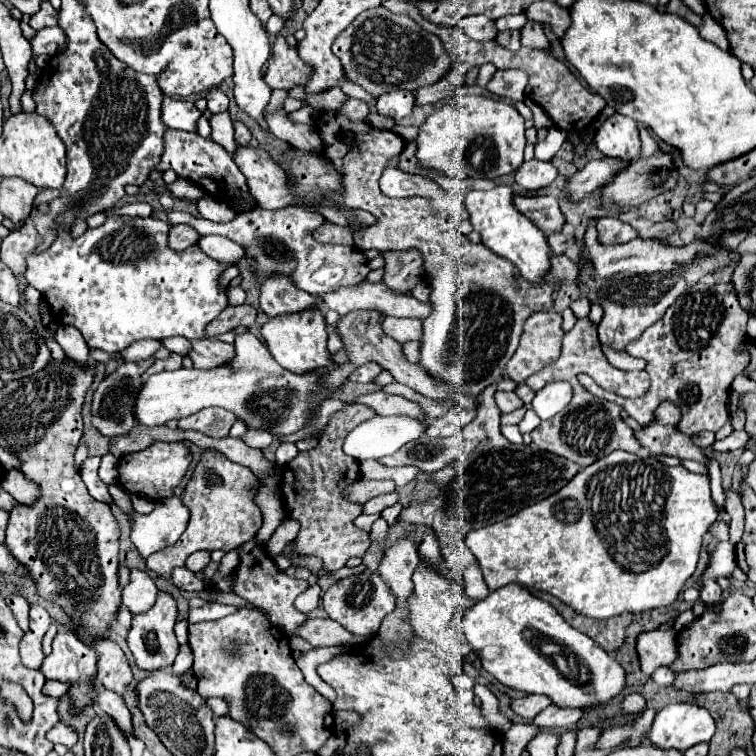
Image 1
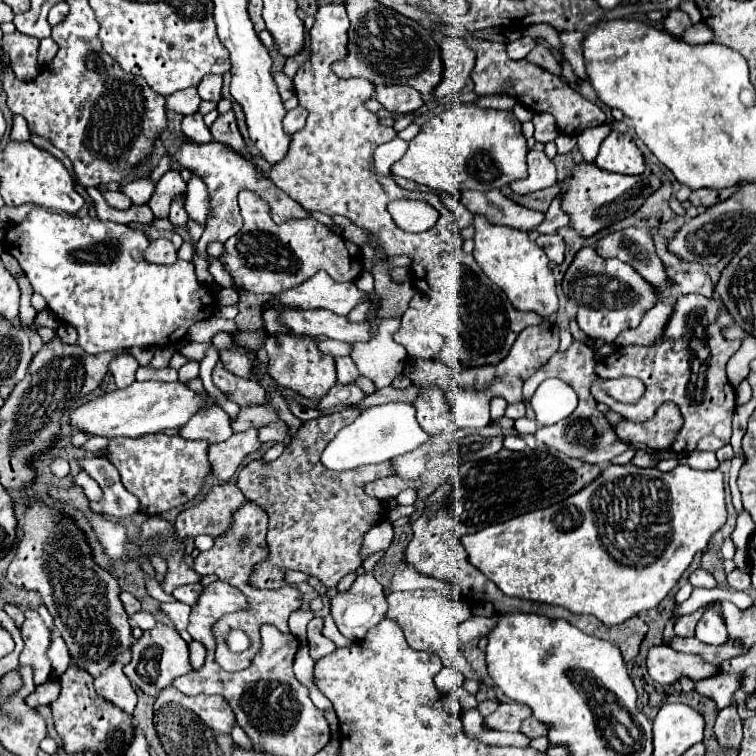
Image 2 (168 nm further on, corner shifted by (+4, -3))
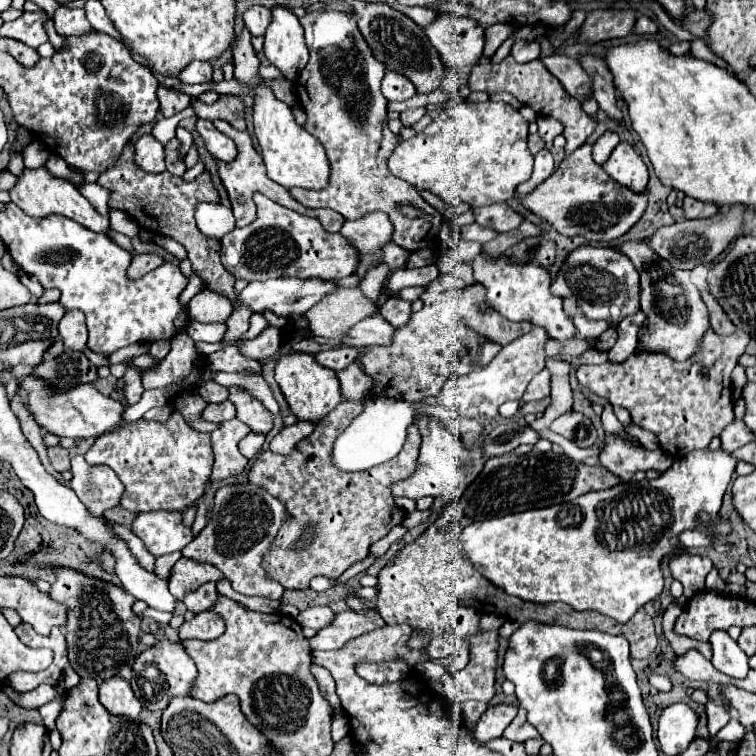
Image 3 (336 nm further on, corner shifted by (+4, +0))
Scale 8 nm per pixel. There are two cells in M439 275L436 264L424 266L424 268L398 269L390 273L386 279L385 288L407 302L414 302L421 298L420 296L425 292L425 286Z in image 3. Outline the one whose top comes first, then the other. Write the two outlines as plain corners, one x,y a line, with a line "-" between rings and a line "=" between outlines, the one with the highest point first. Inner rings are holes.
436,264
424,266
424,268
398,269
390,273
388,279
386,279
385,288
389,289
393,295
396,295
399,290
408,286
425,287
439,275
=
408,286
407,288
403,288
402,290
399,290
399,292
396,293
396,296
403,298
404,300
414,302
417,299
420,299
421,295
425,292
425,287
421,286

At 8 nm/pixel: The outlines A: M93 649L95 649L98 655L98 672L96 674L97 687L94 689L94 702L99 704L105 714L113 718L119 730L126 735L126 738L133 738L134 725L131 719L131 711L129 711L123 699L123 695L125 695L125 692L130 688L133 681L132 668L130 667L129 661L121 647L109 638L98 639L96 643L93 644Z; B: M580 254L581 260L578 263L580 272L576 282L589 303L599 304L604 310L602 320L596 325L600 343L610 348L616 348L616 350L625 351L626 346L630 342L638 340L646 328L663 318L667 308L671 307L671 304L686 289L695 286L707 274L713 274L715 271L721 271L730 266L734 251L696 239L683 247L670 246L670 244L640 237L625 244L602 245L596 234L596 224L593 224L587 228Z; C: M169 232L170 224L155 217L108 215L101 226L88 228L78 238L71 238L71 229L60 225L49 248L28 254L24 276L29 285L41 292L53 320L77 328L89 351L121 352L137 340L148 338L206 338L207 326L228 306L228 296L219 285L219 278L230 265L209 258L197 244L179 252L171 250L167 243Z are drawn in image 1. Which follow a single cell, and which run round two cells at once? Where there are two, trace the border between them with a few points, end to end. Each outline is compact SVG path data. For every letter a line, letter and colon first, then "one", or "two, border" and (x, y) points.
A: two, border (97, 684), (99, 683), (111, 689), (122, 697)
B: one
C: one

